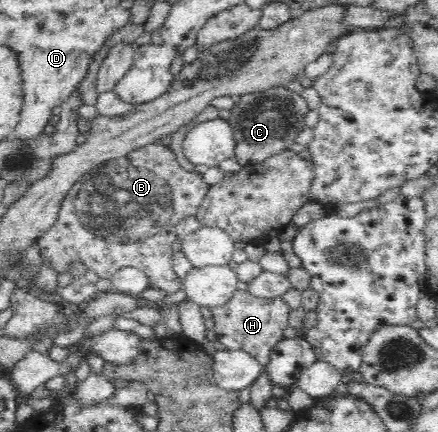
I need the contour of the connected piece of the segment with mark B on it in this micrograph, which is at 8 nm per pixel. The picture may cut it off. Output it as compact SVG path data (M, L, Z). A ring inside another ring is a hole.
M154 143L143 146L138 150L133 150L126 156L106 161L105 163L91 168L88 172L85 172L74 183L74 186L71 187L70 192L66 194L66 198L62 200L60 212L54 226L52 226L46 234L43 234L37 240L42 260L47 260L59 274L67 272L74 260L81 260L84 265L86 265L86 269L94 271L94 273L98 275L99 279L110 280L112 279L112 276L118 272L118 270L134 267L138 268L144 275L147 276L148 286L166 291L166 296L174 294L177 290L182 289L182 280L178 279L178 275L176 275L176 272L174 271L172 262L175 252L171 250L171 244L176 242L177 239L175 228L180 220L184 220L184 218L188 218L189 216L195 216L197 210L202 204L203 198L207 195L209 186L204 182L200 173L186 171L182 168L182 166L180 166L180 164L178 164L178 160L176 158L178 158L178 156L176 156L169 146L162 145L161 143Z

